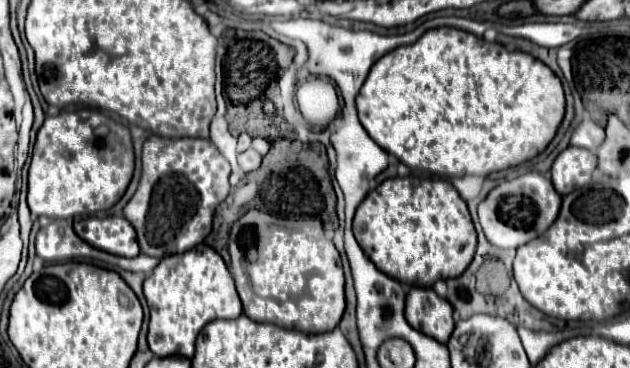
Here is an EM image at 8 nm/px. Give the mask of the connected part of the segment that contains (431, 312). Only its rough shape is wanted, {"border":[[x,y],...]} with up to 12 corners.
{"border":[[433,289],[407,295],[409,325],[439,343],[453,333],[453,307]]}

